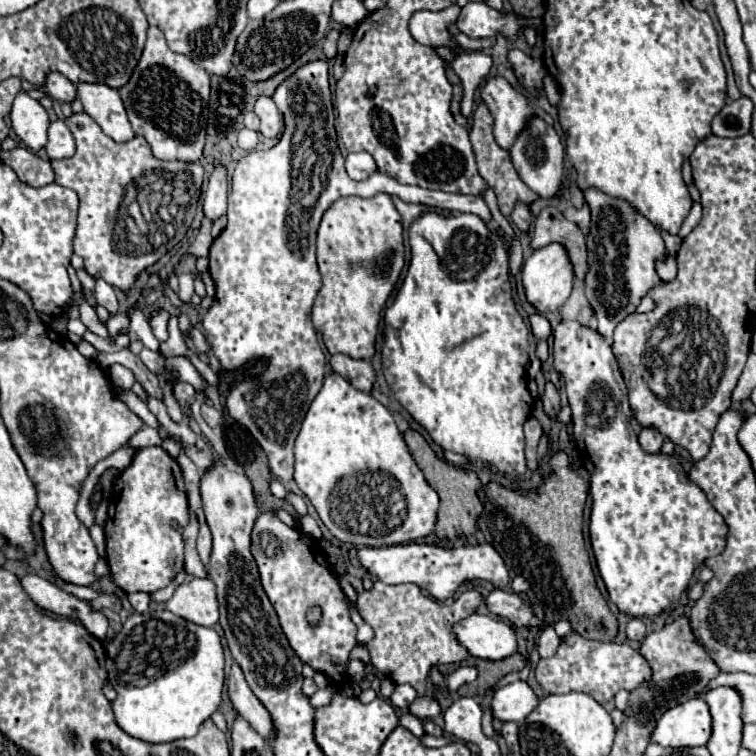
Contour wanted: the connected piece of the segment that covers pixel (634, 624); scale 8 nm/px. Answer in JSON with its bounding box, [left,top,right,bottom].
[627,617,645,641]

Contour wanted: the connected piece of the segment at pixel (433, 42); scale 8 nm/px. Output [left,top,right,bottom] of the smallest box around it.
[409,3,461,47]

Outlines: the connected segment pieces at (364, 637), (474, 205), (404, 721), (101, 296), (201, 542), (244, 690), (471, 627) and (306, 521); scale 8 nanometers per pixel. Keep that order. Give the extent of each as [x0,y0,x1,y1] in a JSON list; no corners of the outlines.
[[345,597,373,645],[201,61,491,481],[399,713,425,737],[95,277,119,312],[197,523,211,565],[229,663,275,741],[453,615,517,661],[301,515,321,539]]

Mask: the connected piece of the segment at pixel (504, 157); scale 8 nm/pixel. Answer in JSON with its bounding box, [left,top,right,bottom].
[471,103,537,217]

